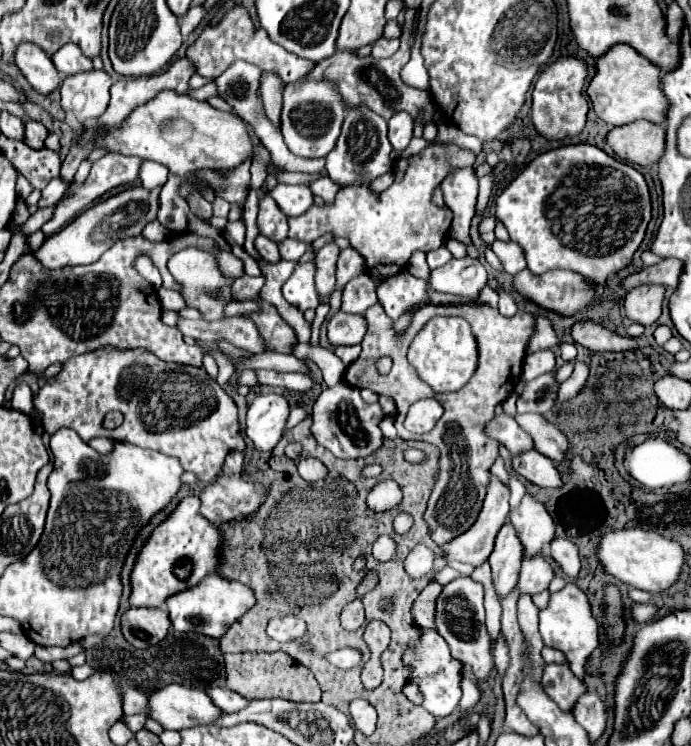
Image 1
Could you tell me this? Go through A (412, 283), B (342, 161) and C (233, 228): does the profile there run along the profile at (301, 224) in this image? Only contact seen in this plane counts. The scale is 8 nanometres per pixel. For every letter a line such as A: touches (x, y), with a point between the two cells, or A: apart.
A: touches (391, 276)
B: touches (355, 185)
C: apart

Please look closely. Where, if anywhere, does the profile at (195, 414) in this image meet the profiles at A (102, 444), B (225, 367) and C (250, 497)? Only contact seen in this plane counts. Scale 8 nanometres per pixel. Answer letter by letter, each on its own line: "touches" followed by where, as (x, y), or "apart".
A: touches (102, 436)
B: touches (219, 384)
C: touches (229, 453)

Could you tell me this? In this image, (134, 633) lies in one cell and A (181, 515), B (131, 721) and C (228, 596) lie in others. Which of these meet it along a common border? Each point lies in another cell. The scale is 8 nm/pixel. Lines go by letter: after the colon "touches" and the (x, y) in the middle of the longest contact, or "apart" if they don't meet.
A: touches (148, 607)
B: apart
C: touches (169, 618)

